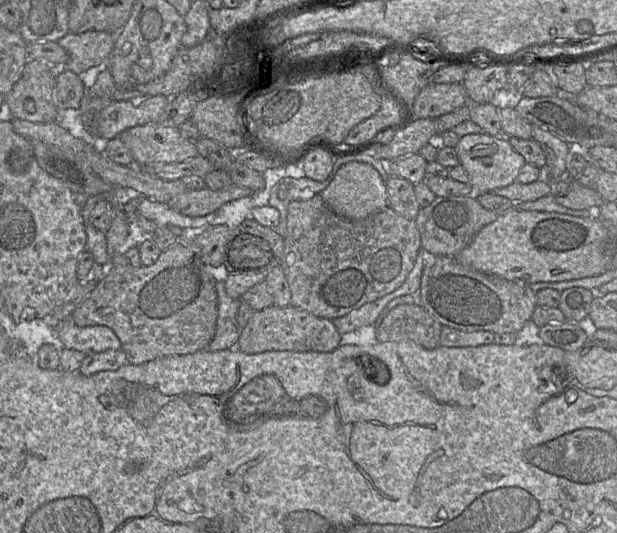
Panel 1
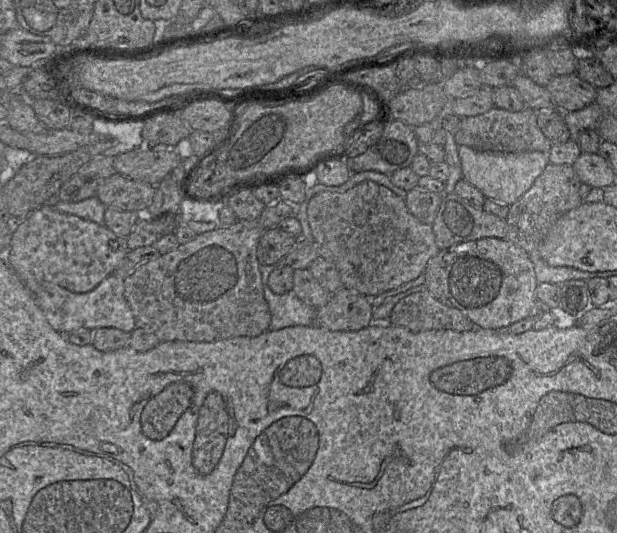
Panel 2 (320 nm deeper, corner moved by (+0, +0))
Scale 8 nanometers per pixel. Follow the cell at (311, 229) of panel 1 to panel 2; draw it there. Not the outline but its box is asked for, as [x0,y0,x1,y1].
[307,181,440,298]

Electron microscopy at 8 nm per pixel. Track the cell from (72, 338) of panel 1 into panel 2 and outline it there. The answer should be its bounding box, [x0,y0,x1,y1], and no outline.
[33,273,136,335]

